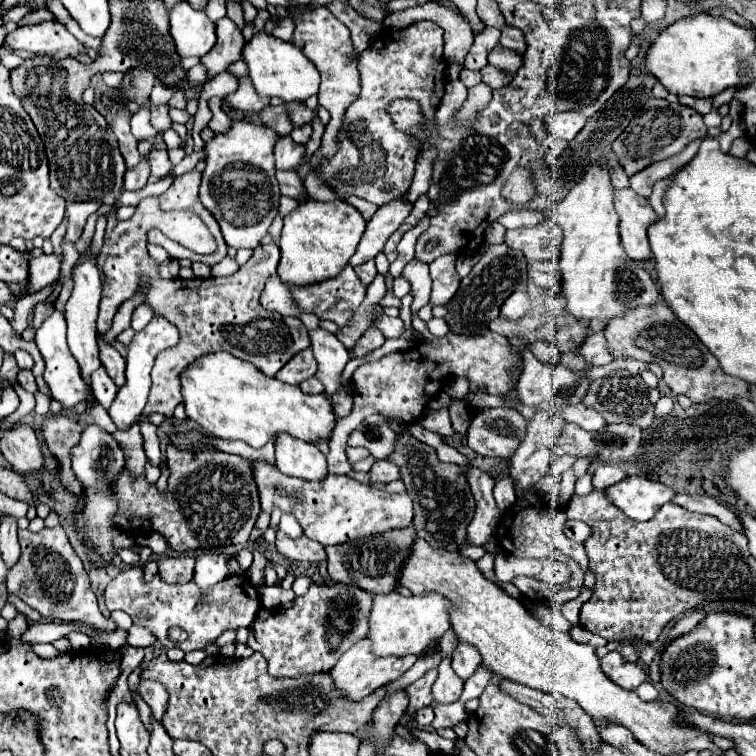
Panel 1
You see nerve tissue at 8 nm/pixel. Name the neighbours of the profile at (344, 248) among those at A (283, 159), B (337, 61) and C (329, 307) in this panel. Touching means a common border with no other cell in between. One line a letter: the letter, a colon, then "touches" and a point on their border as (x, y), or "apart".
A: apart
B: touches (324, 200)
C: touches (320, 281)

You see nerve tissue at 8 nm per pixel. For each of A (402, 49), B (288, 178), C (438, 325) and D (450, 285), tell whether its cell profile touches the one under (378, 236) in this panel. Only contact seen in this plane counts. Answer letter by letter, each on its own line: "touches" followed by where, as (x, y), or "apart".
A: touches (392, 201)
B: apart
C: apart
D: apart

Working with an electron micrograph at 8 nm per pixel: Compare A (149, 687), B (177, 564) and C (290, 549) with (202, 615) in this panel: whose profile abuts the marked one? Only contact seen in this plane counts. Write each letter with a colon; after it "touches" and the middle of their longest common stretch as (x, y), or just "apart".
A: apart
B: touches (172, 583)
C: apart

